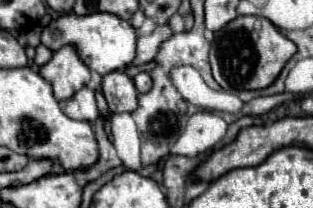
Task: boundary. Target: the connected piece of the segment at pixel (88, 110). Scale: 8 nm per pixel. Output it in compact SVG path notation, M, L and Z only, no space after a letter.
M89 87L79 89L71 99L65 101L65 115L71 119L79 119L79 121L89 121L95 123L99 117L99 109L95 103L95 93Z

